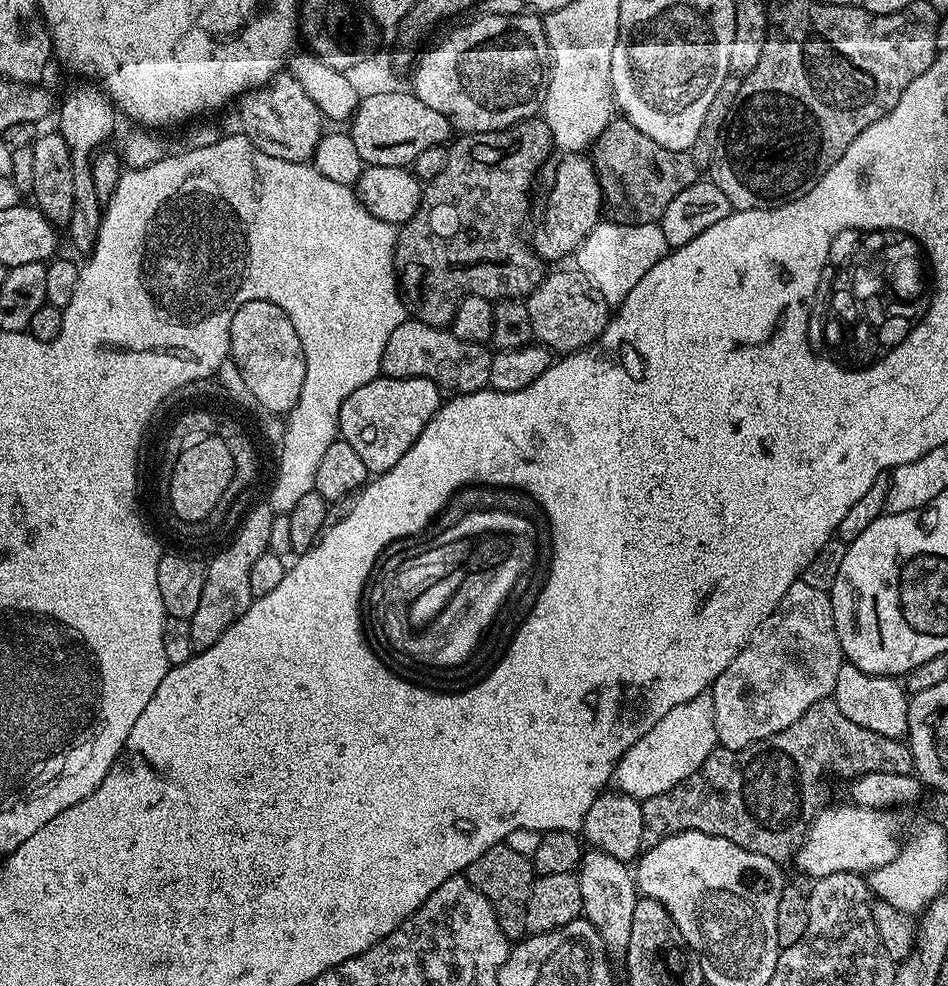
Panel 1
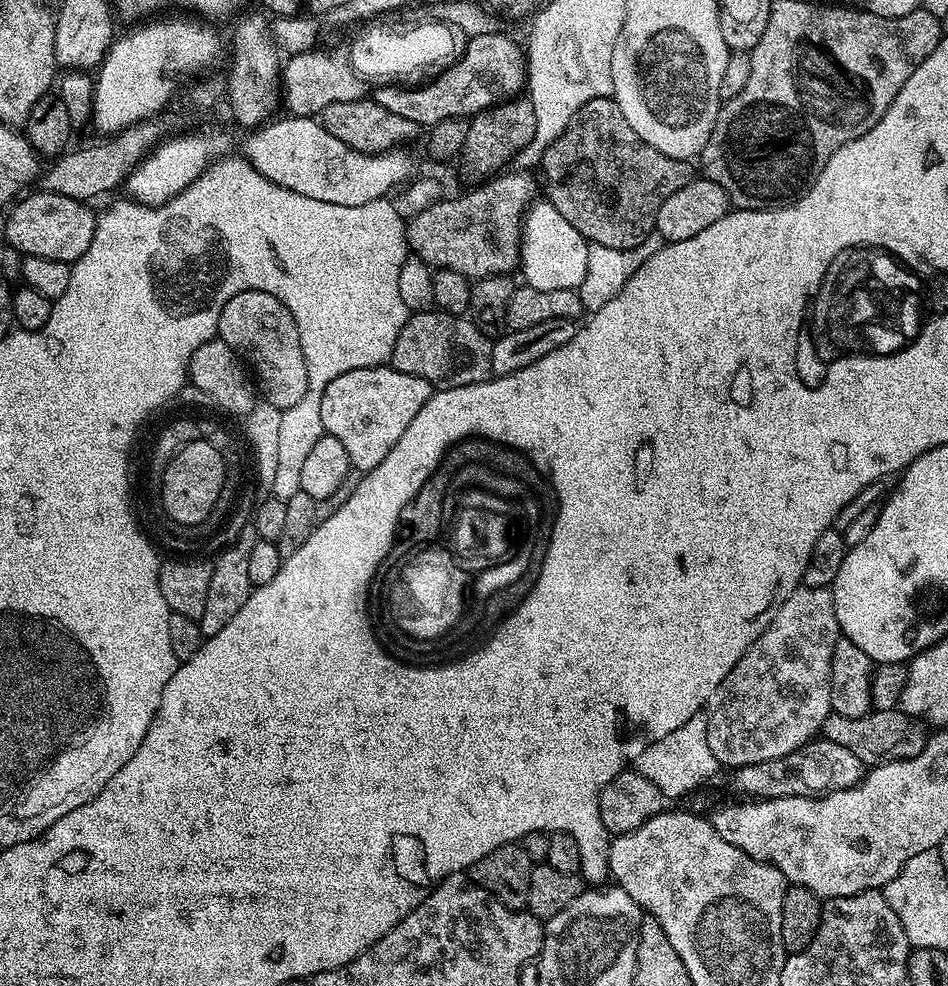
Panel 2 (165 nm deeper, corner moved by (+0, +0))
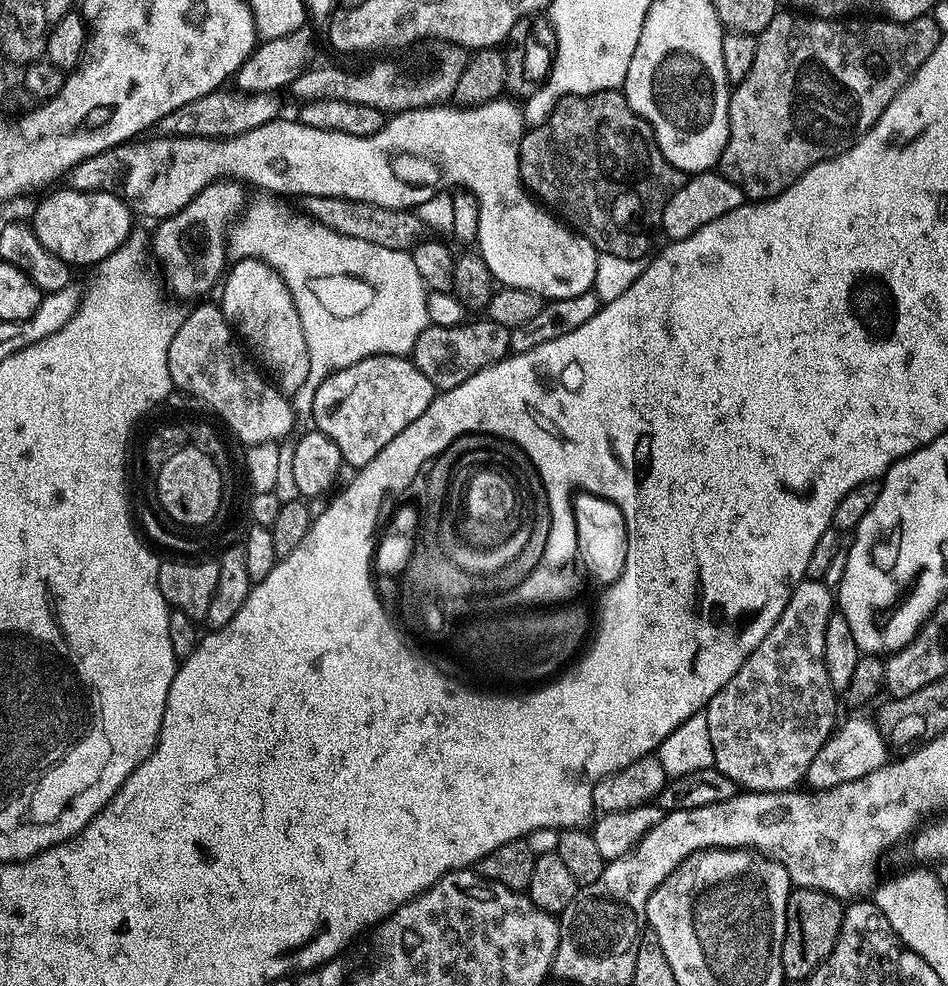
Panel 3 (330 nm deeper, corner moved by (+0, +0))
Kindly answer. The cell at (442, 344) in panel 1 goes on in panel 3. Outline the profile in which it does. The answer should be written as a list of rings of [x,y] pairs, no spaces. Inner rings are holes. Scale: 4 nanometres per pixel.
[[[481,318],[481,320],[474,321],[473,324],[461,322],[452,326],[440,326],[429,323],[428,328],[418,334],[418,340],[414,342],[410,353],[410,359],[418,366],[418,370],[422,370],[422,374],[426,374],[426,378],[432,380],[437,389],[443,390],[466,382],[466,378],[478,374],[478,370],[486,370],[486,366],[494,366],[509,355],[509,352],[510,329],[506,326],[498,326],[498,322],[493,320]]]

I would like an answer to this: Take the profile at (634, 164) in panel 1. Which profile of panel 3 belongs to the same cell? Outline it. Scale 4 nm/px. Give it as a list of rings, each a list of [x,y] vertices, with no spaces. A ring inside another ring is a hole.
[[[620,90],[564,96],[546,122],[529,127],[520,140],[520,181],[524,187],[563,223],[585,236],[597,253],[618,254],[618,258],[638,260],[649,255],[652,231],[660,228],[666,202],[678,194],[685,179],[685,173],[679,172],[656,145],[652,127],[632,109]]]

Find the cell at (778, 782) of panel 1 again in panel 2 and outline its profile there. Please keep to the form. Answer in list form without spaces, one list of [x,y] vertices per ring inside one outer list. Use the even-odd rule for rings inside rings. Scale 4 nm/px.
[[[891,708],[885,712],[871,711],[862,718],[846,718],[830,715],[826,718],[822,729],[823,739],[838,742],[838,746],[846,746],[850,754],[854,754],[866,766],[889,764],[895,760],[909,760],[922,754],[926,743],[926,732],[919,728],[917,721],[905,712]]]

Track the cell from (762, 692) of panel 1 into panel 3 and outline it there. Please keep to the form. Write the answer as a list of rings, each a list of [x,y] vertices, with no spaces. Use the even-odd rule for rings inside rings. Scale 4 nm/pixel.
[[[807,578],[801,580],[793,588],[790,594],[790,602],[786,602],[786,610],[782,610],[782,614],[778,618],[778,622],[774,622],[770,634],[766,634],[766,638],[762,638],[762,642],[758,642],[758,646],[748,655],[746,662],[742,662],[738,674],[734,674],[734,678],[730,678],[730,682],[726,682],[726,686],[722,686],[722,690],[718,690],[718,694],[714,694],[714,698],[708,703],[706,711],[710,722],[710,746],[714,746],[714,767],[722,774],[726,774],[726,778],[739,782],[747,791],[787,792],[795,789],[799,785],[796,783],[799,780],[803,781],[807,777],[810,762],[814,762],[814,754],[818,754],[818,750],[822,750],[822,746],[828,741],[828,737],[832,735],[837,727],[836,700],[838,704],[838,693],[832,689],[830,674],[826,674],[826,662],[824,661],[826,626],[833,614],[833,589],[827,586],[823,580],[810,580]]]

